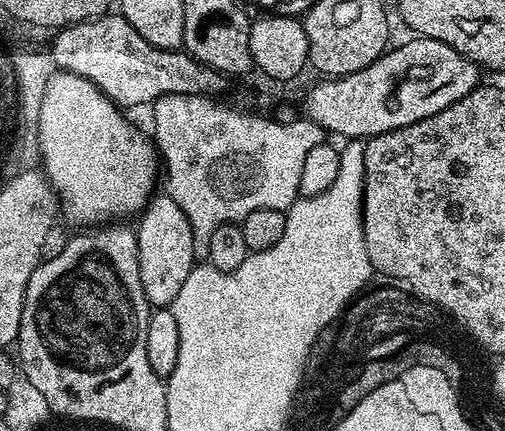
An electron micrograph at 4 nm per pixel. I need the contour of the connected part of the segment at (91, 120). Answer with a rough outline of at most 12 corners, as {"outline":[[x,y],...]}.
{"outline":[[97,85],[44,89],[41,170],[62,218],[138,216],[156,145]]}

